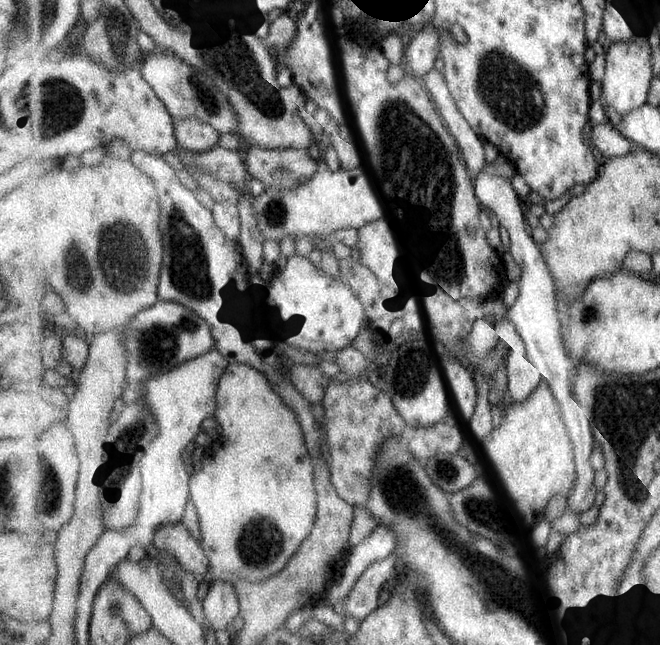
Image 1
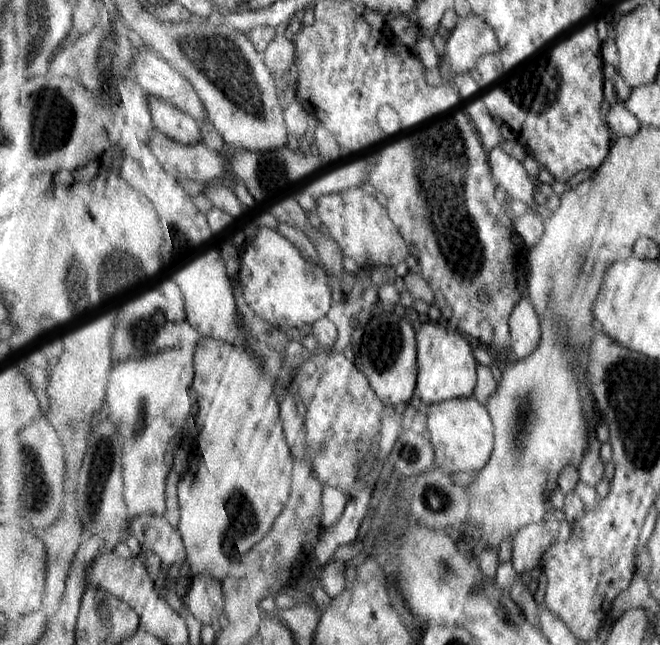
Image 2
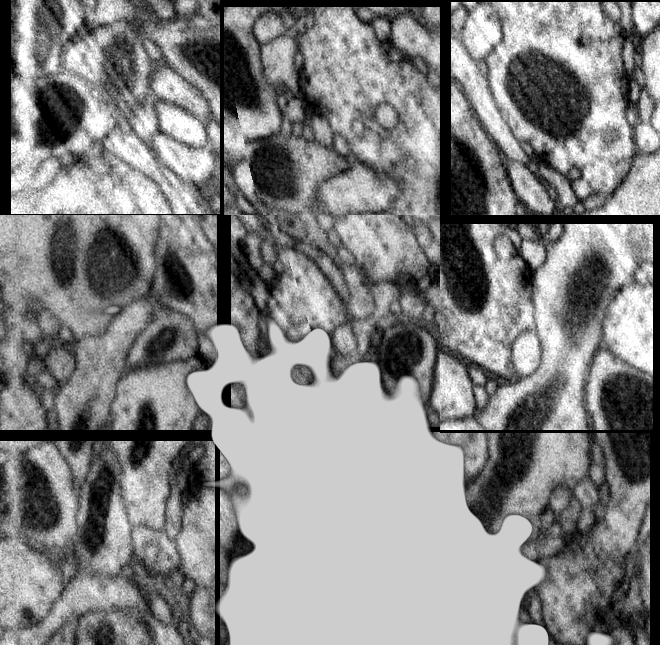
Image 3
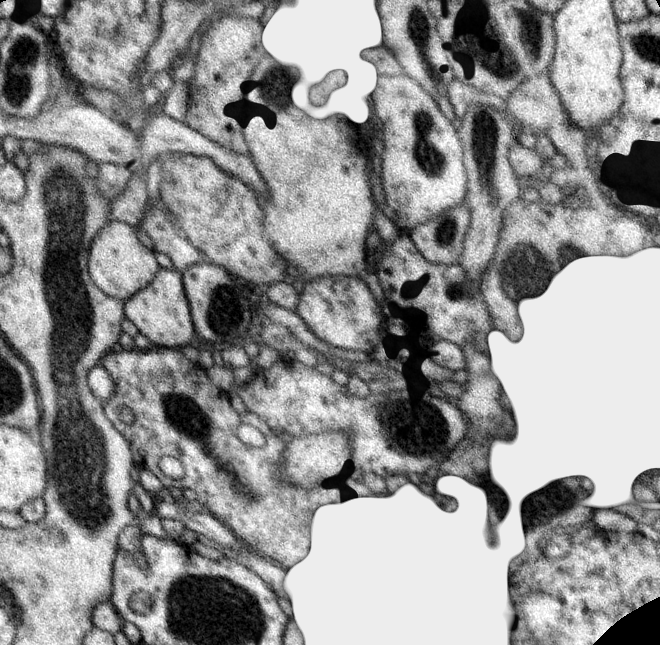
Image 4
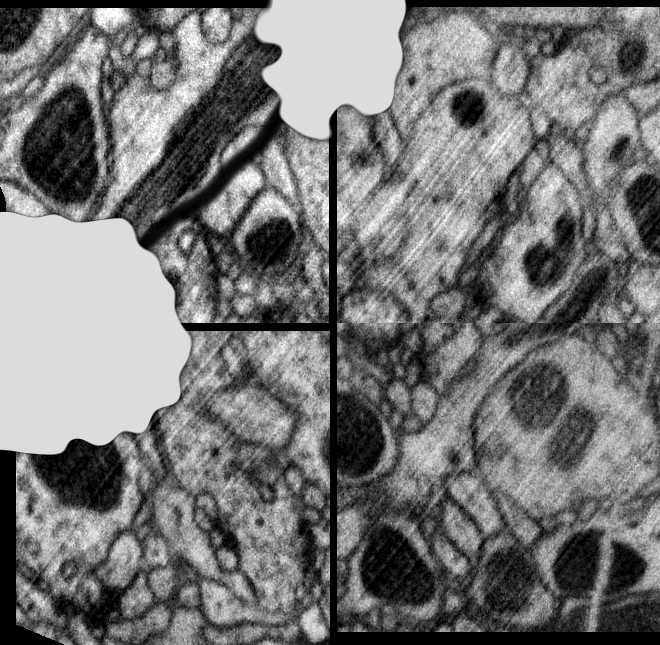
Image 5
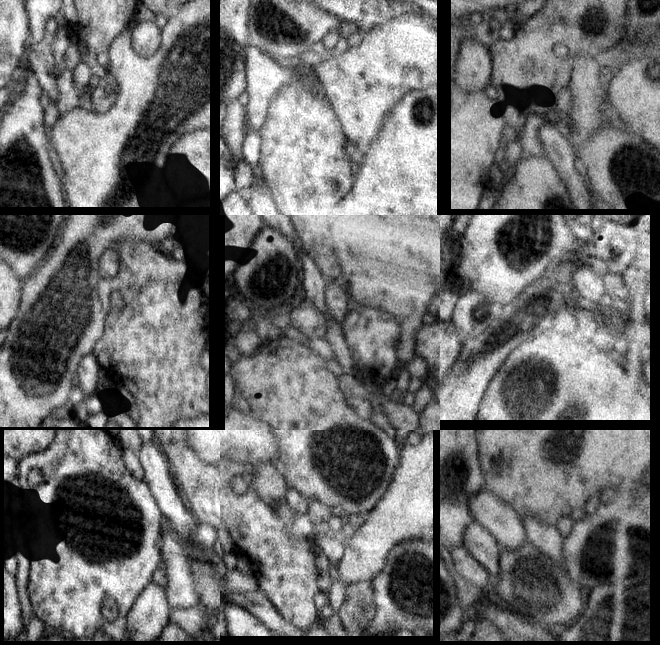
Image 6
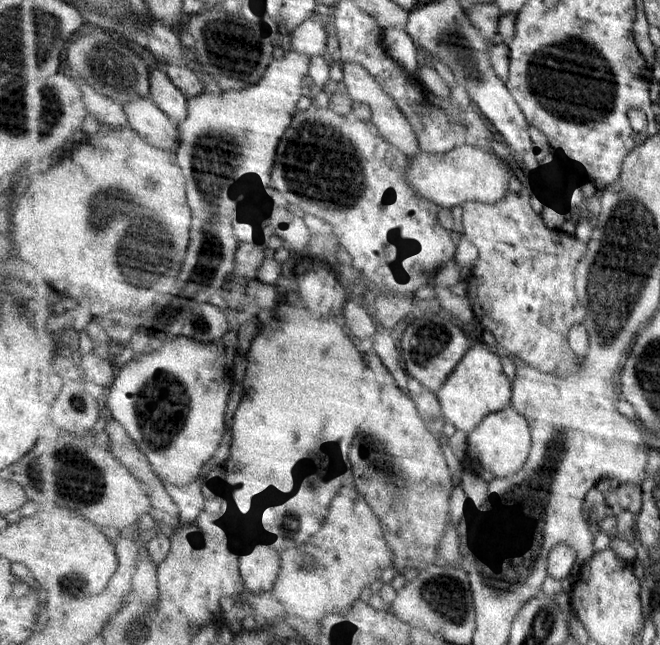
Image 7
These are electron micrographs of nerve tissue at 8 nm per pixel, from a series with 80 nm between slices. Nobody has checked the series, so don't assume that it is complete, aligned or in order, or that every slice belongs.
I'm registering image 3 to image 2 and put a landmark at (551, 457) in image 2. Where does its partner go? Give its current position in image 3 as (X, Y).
(545, 469)

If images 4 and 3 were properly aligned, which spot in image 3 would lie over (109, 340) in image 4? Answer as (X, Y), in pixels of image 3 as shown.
(503, 391)

